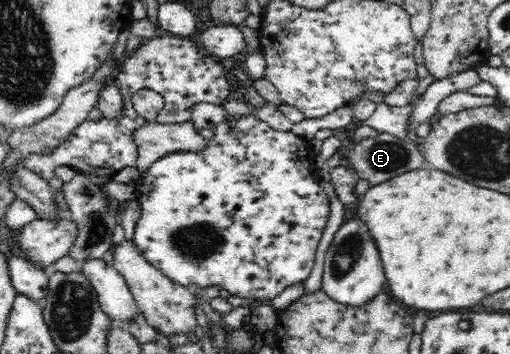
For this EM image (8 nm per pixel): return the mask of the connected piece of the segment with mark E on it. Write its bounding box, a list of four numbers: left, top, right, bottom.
[346,132,425,186]

